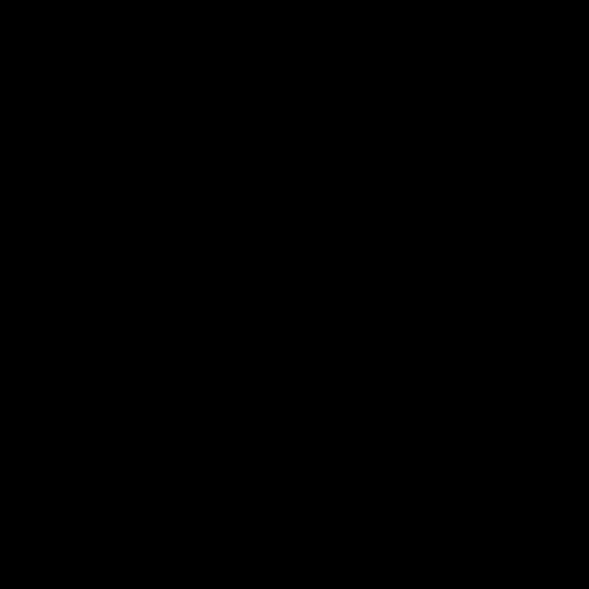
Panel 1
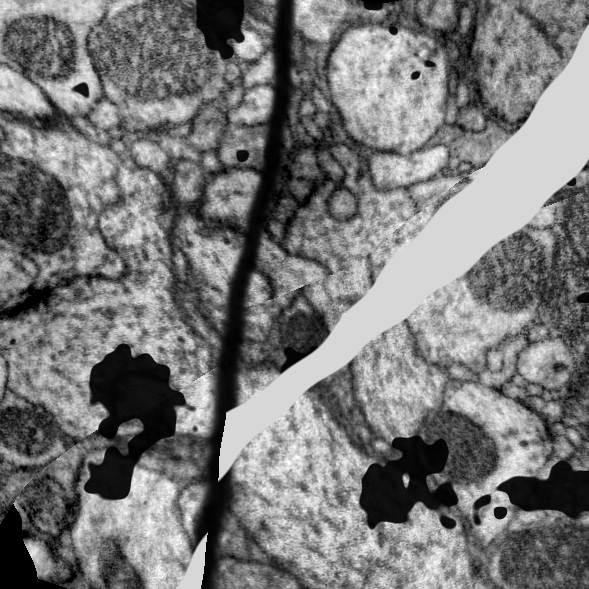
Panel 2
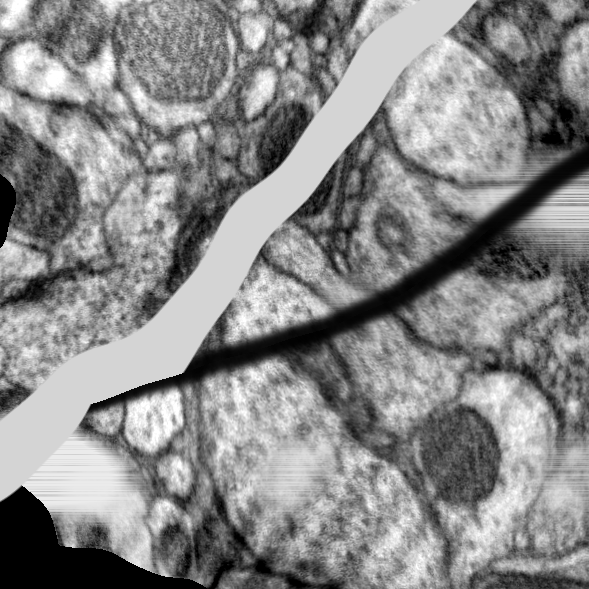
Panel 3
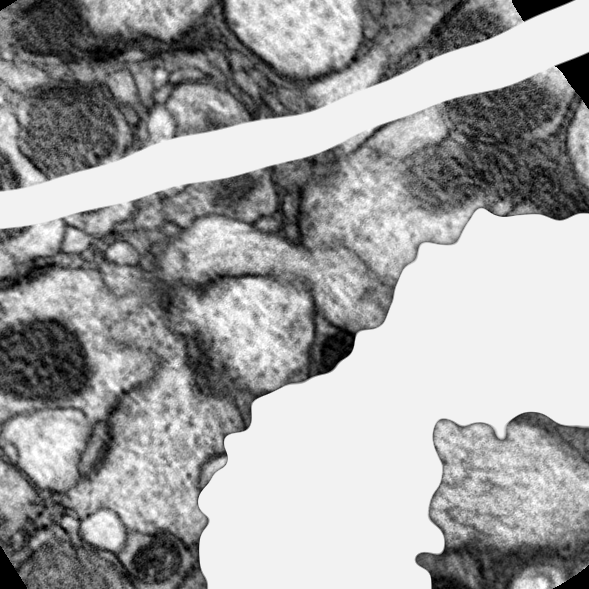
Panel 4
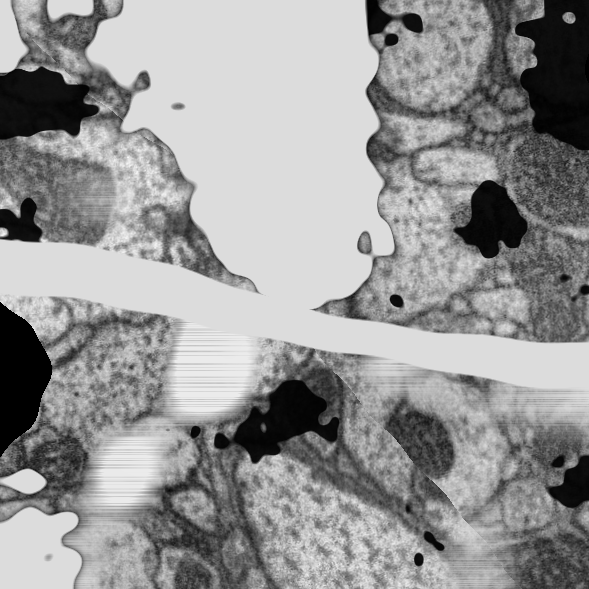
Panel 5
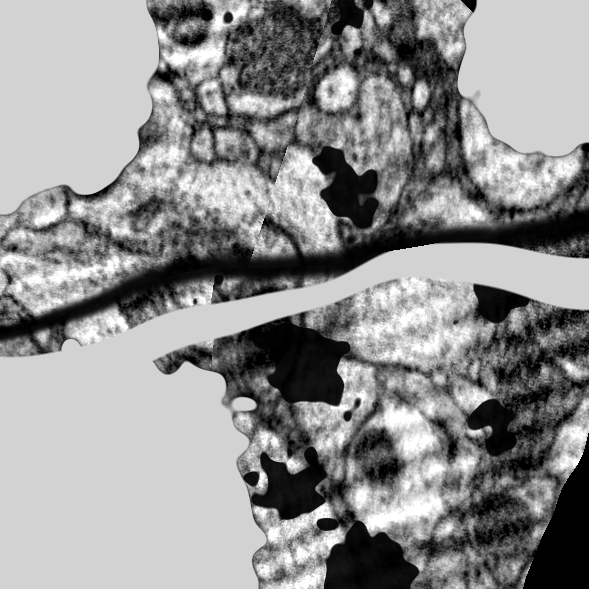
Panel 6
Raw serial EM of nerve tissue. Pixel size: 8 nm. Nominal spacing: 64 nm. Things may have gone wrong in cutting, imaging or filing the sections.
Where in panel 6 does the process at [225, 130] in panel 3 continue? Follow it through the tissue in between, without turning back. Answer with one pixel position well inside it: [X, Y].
[271, 136]

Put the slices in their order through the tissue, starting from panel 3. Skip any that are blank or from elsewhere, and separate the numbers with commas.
3, 2, 4, 5, 6

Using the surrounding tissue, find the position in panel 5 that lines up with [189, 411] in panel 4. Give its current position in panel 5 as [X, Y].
[158, 364]

